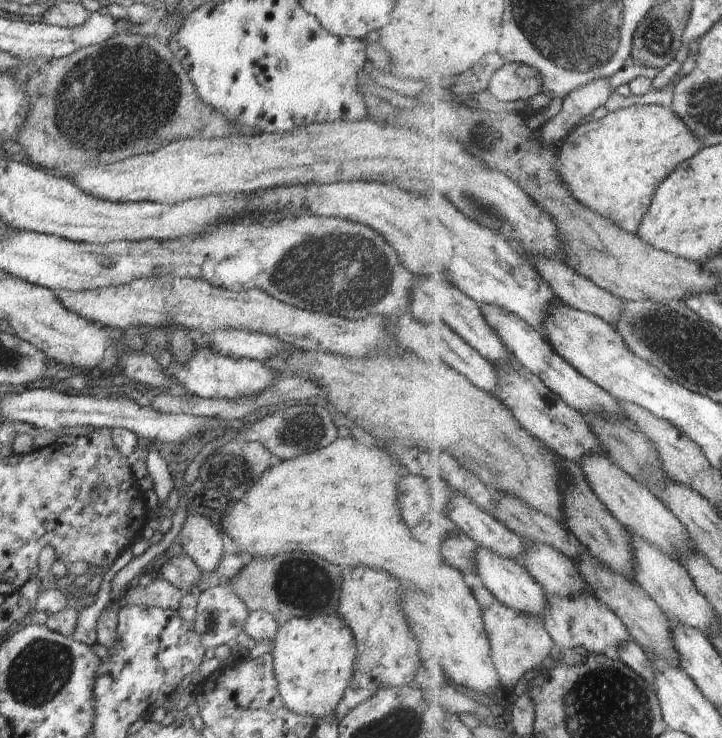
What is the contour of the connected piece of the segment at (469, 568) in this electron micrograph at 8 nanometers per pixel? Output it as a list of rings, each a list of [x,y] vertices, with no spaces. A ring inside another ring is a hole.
[[[462,530],[453,532],[453,536],[439,549],[440,558],[458,568],[465,576],[479,575],[478,554],[481,547]]]

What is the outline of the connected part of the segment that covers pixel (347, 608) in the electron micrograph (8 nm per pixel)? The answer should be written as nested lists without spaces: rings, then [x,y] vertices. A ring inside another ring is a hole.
[[[366,566],[356,568],[350,578],[342,578],[342,596],[340,596],[340,608],[338,608],[338,616],[350,628],[352,632],[355,646],[357,649],[357,658],[354,664],[354,673],[351,684],[348,686],[342,700],[334,712],[336,722],[340,722],[352,708],[358,704],[364,703],[372,698],[378,690],[387,687],[404,687],[414,685],[417,671],[421,665],[419,656],[419,645],[415,637],[411,634],[411,630],[402,616],[401,605],[398,606],[402,596],[398,596],[402,588],[402,584],[394,578],[390,578],[386,572],[378,572],[378,570],[370,570]]]

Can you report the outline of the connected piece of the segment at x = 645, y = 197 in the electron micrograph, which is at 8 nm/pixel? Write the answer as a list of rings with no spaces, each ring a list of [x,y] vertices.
[[[636,105],[622,108],[601,119],[593,118],[583,122],[558,147],[558,172],[575,194],[575,198],[590,208],[593,212],[607,217],[615,222],[619,228],[628,233],[640,231],[643,220],[655,202],[655,194],[660,186],[680,167],[682,162],[690,160],[700,152],[703,142],[688,129],[686,121],[675,114],[673,108],[664,106]]]

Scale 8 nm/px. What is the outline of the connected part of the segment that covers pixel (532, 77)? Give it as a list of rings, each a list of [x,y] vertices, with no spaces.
[[[507,63],[491,81],[492,95],[507,103],[528,101],[544,92],[545,80],[535,68],[523,63]]]

